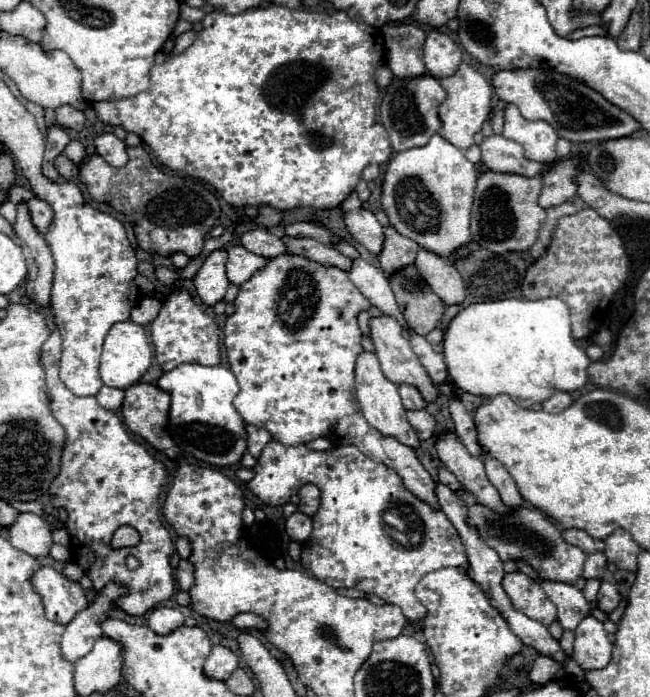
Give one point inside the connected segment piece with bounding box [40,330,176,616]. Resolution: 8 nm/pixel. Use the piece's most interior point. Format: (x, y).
(107, 480)

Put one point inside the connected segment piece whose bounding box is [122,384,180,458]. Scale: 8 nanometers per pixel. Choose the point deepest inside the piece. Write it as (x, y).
(145, 412)

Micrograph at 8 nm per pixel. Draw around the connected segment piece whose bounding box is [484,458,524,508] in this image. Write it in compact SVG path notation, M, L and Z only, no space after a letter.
M486 458L484 466L486 466L486 476L494 484L494 488L498 490L502 502L508 508L520 508L524 504L524 500L522 500L522 496L520 496L520 492L516 488L516 482L508 474L508 470L494 458Z

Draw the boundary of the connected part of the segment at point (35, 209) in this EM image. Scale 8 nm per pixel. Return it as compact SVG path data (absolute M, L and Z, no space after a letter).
M40 198L28 200L28 208L30 208L30 216L32 216L32 222L34 222L34 226L38 228L38 232L40 232L40 234L46 234L50 222L52 222L52 218L54 218L52 208L50 208L44 200L40 200Z

